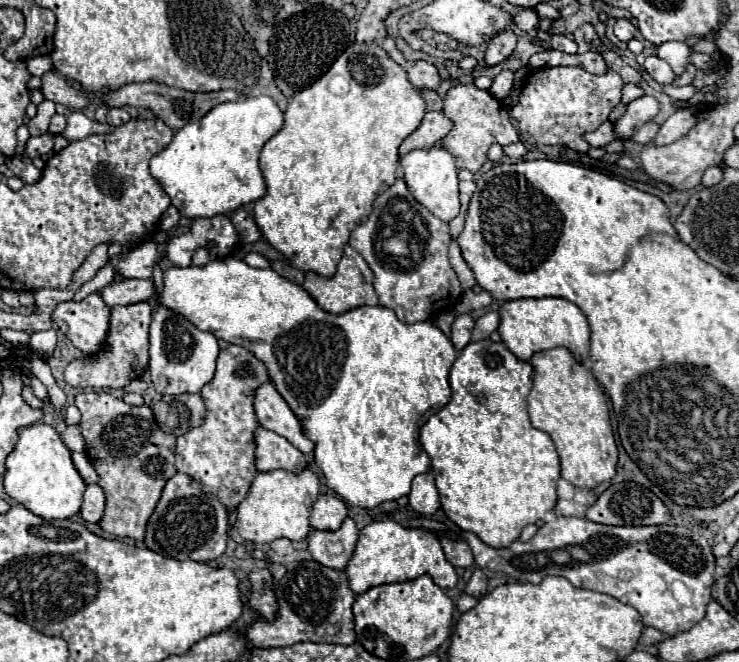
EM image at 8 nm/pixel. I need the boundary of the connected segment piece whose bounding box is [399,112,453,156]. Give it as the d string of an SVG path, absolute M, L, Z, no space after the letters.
M427 112L419 128L413 134L409 134L399 146L399 156L405 156L415 148L433 148L437 142L445 138L451 126L451 120L443 112Z

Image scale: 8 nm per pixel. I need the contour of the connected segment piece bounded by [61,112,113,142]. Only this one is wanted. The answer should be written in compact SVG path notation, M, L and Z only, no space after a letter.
M73 112L67 120L67 128L61 132L61 136L69 142L75 142L75 140L83 140L91 134L103 134L103 132L111 132L113 128L107 126L107 124L99 124L95 120L89 120L83 112Z

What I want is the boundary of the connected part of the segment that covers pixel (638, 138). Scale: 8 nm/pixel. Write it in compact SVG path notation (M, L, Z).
M647 122L647 124L643 124L643 126L637 130L637 134L635 134L631 140L633 140L633 142L639 142L639 144L647 144L647 142L651 142L651 140L655 138L657 130L659 130L659 124Z

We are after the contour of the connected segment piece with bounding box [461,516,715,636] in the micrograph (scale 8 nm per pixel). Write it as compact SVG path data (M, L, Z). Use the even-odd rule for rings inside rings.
M559 516L555 522L547 522L537 530L533 540L521 542L515 540L509 548L491 548L485 542L481 542L473 532L461 532L465 542L471 546L475 564L479 568L489 568L503 572L519 582L531 582L531 584L541 584L543 576L563 576L567 578L575 588L587 588L587 590L597 590L601 594L609 594L617 598L623 604L633 606L639 614L645 626L653 626L661 630L667 636L673 636L677 632L689 630L693 624L703 620L705 608L711 600L711 586L715 578L715 556L711 552L709 542L699 534L693 532L685 526L673 526L673 524L663 524L663 526L605 526L597 524L585 518L573 518L573 516ZM571 546L581 546L589 552L589 562L577 562L571 560L567 564L555 564L553 562L553 552L567 550Z

